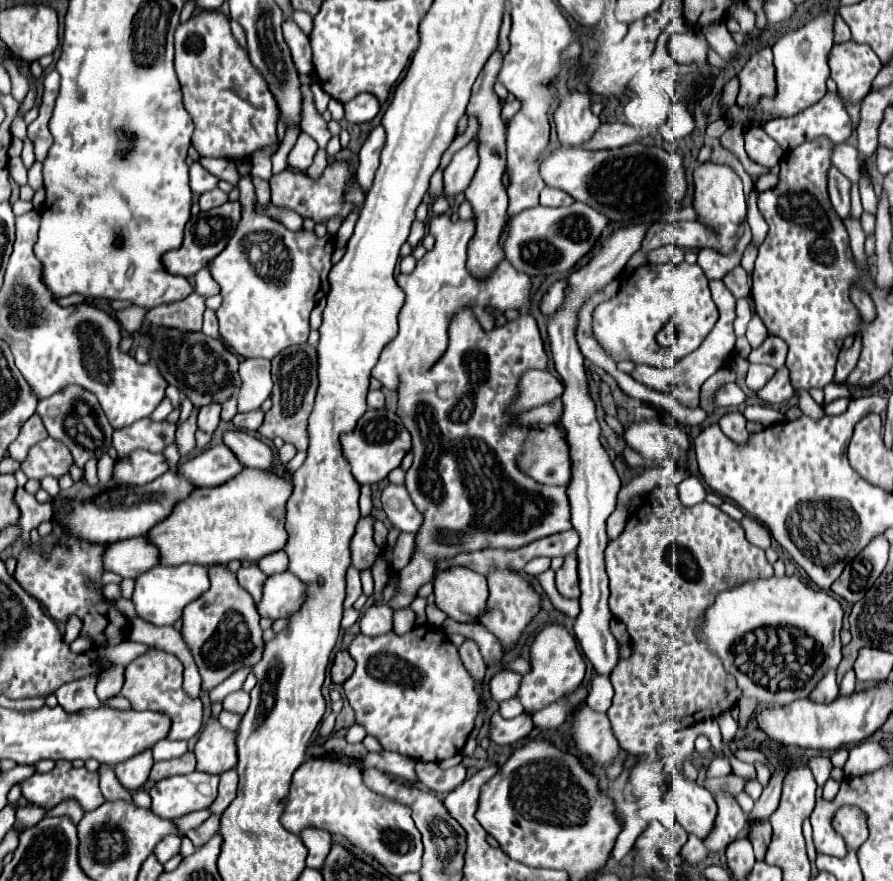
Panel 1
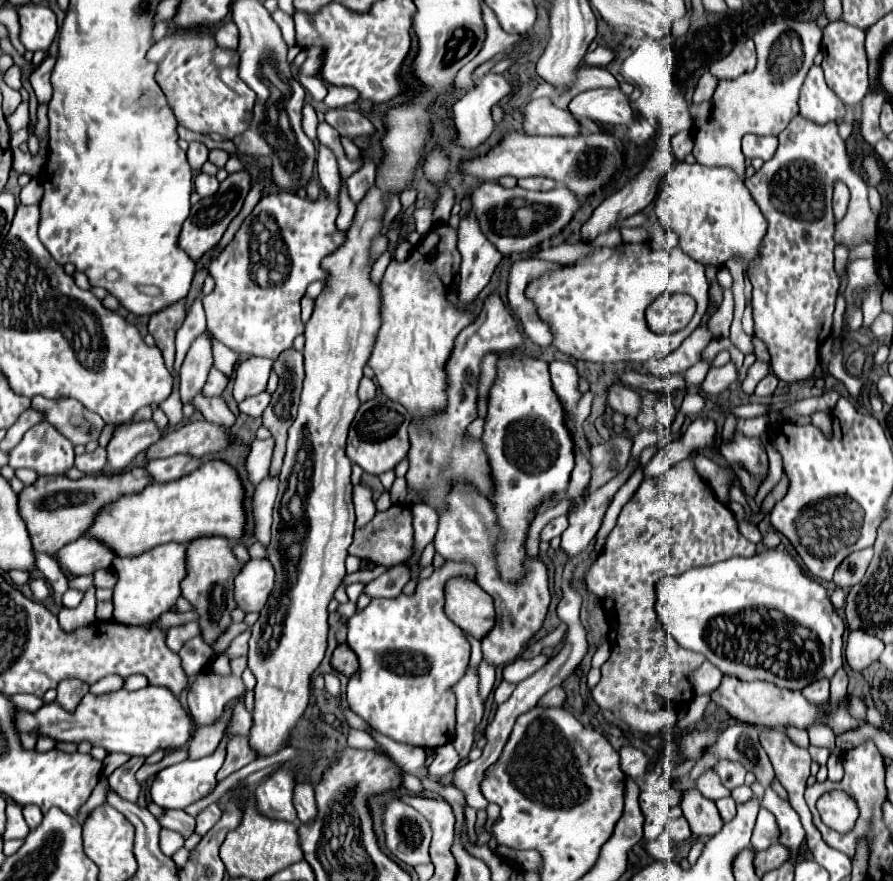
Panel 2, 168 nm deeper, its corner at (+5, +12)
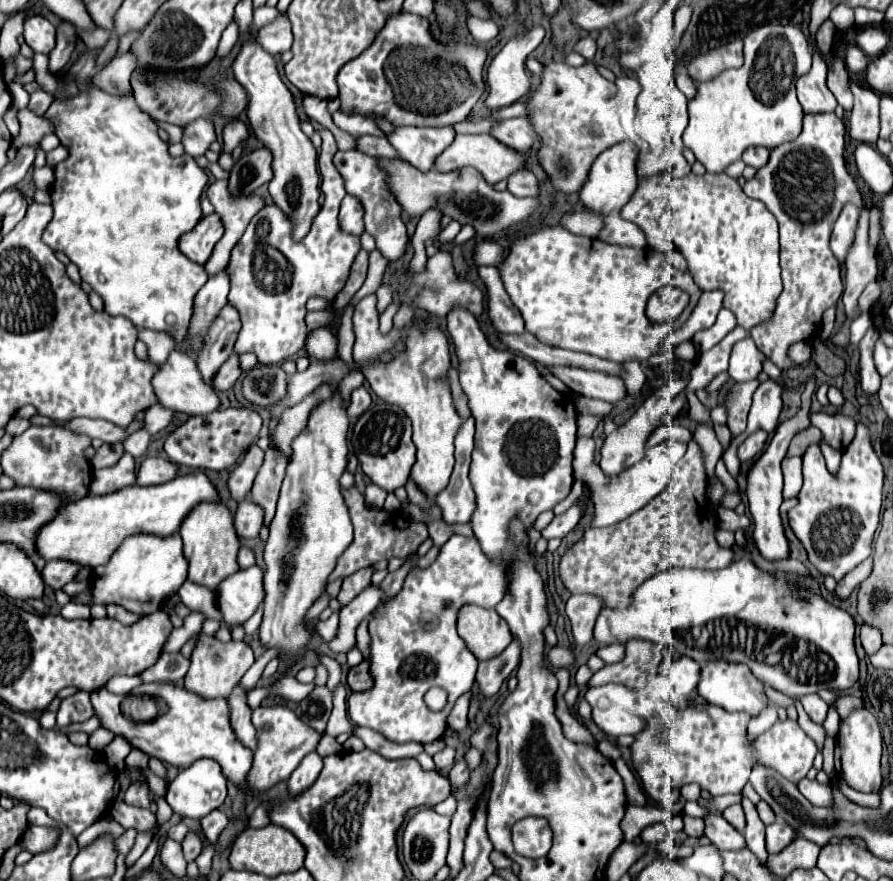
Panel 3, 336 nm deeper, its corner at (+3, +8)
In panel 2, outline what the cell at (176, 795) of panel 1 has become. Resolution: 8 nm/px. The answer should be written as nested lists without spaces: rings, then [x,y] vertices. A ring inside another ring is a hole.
[[[224,735],[222,741],[220,741],[220,745],[216,747],[216,751],[214,751],[212,755],[206,755],[206,757],[196,759],[196,761],[186,759],[186,761],[182,761],[182,763],[176,763],[176,765],[170,765],[170,767],[162,769],[162,771],[156,775],[156,779],[152,781],[152,787],[150,787],[150,797],[152,797],[152,801],[154,801],[156,805],[164,807],[164,809],[184,809],[184,807],[196,803],[198,799],[208,797],[208,795],[214,791],[214,787],[218,785],[216,773],[218,773],[218,769],[220,769],[222,763],[224,763],[226,743],[228,743],[228,739],[226,739],[226,735]]]

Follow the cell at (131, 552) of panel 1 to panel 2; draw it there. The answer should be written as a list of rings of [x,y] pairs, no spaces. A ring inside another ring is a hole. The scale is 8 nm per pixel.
[[[80,537],[64,545],[54,559],[60,569],[68,571],[74,577],[80,577],[80,575],[92,575],[98,569],[108,569],[114,559],[114,553],[100,541],[94,541],[90,537]]]

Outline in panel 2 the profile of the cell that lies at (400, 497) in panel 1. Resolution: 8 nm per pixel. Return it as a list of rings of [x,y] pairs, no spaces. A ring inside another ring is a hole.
[[[424,505],[424,507],[412,507],[412,515],[414,515],[414,535],[418,539],[414,539],[414,555],[408,557],[408,561],[404,561],[402,565],[406,565],[408,569],[412,569],[412,577],[418,575],[418,561],[420,555],[424,551],[424,547],[434,539],[436,529],[438,529],[438,515],[432,507]]]

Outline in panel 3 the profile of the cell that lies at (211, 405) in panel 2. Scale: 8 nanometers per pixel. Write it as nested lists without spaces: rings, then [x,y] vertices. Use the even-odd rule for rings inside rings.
[[[172,351],[168,361],[160,367],[158,375],[154,375],[154,391],[164,407],[182,411],[186,415],[208,415],[220,409],[220,399],[214,393],[214,389],[202,379],[202,373],[198,371],[196,361],[180,351]]]

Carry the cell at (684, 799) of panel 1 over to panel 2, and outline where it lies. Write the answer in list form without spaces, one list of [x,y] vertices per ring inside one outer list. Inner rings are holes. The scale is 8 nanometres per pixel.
[[[698,789],[684,791],[680,807],[682,807],[684,817],[688,819],[690,829],[696,837],[708,839],[708,837],[716,835],[724,825],[714,801],[706,799]]]

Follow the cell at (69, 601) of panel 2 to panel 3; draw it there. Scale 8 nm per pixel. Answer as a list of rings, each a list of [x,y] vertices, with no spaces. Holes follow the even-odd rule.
[[[136,535],[118,547],[108,565],[94,569],[92,605],[116,603],[130,613],[146,617],[154,611],[160,611],[164,599],[172,597],[184,581],[186,559],[182,555],[182,539],[178,535],[172,535],[170,539],[158,539],[156,535]]]

